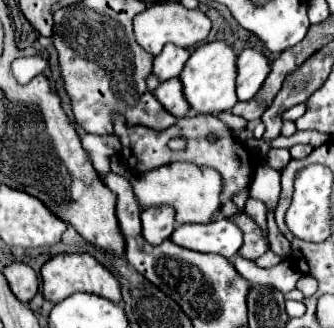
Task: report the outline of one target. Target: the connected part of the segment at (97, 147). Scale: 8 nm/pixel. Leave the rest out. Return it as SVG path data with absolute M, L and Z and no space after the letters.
M85 134L81 138L83 148L89 152L95 170L99 176L107 176L111 172L109 168L109 158L120 151L120 140L115 136L96 136L95 134Z

